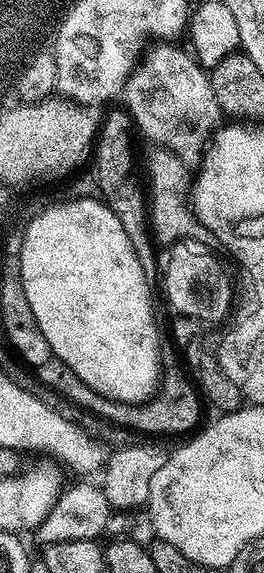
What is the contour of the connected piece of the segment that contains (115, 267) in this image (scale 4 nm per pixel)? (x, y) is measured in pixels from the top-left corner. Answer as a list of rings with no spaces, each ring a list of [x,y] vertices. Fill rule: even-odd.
[[[84,195],[78,201],[61,201],[58,205],[50,204],[44,208],[40,214],[29,222],[26,227],[26,235],[22,239],[21,249],[21,281],[22,291],[27,303],[31,305],[31,312],[35,317],[40,331],[50,344],[52,356],[58,357],[87,387],[99,391],[112,401],[122,401],[128,405],[137,405],[141,401],[147,401],[157,391],[161,380],[161,360],[159,359],[159,347],[162,338],[157,337],[159,326],[152,317],[152,303],[154,294],[151,292],[151,286],[143,279],[143,267],[139,267],[139,259],[135,255],[135,247],[131,247],[131,239],[127,239],[127,231],[123,231],[123,223],[113,214],[105,205],[104,201],[92,196]]]

